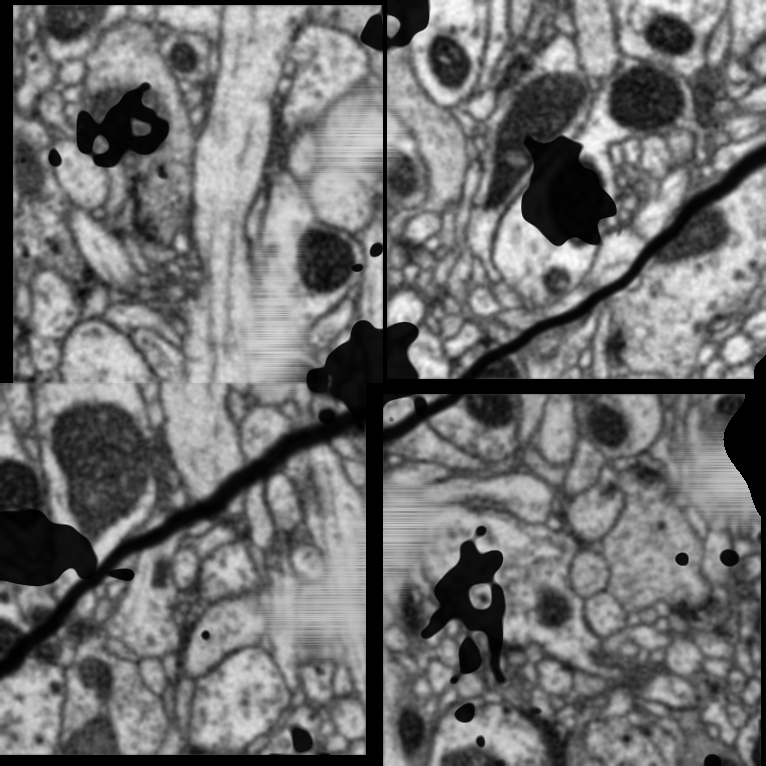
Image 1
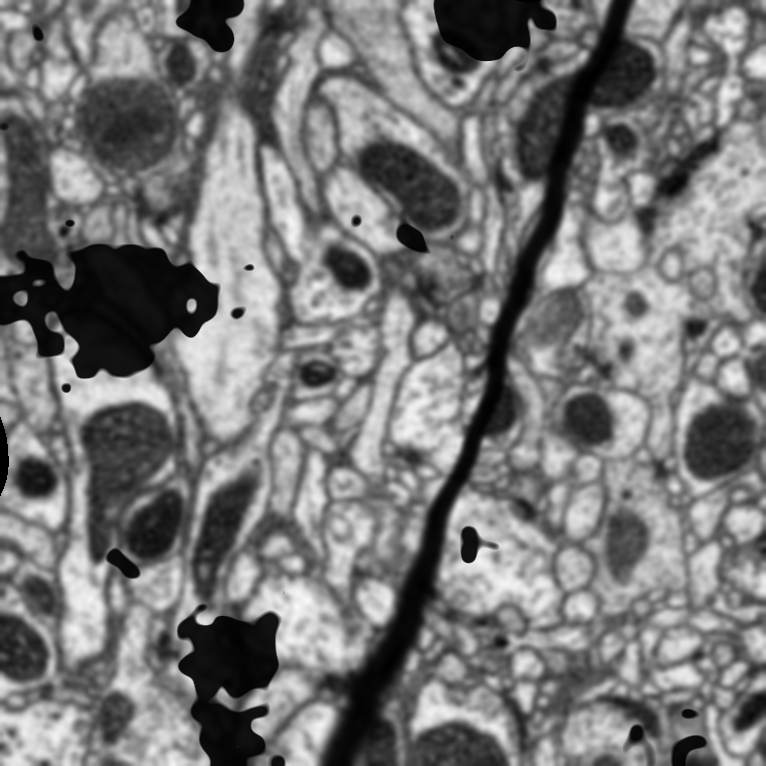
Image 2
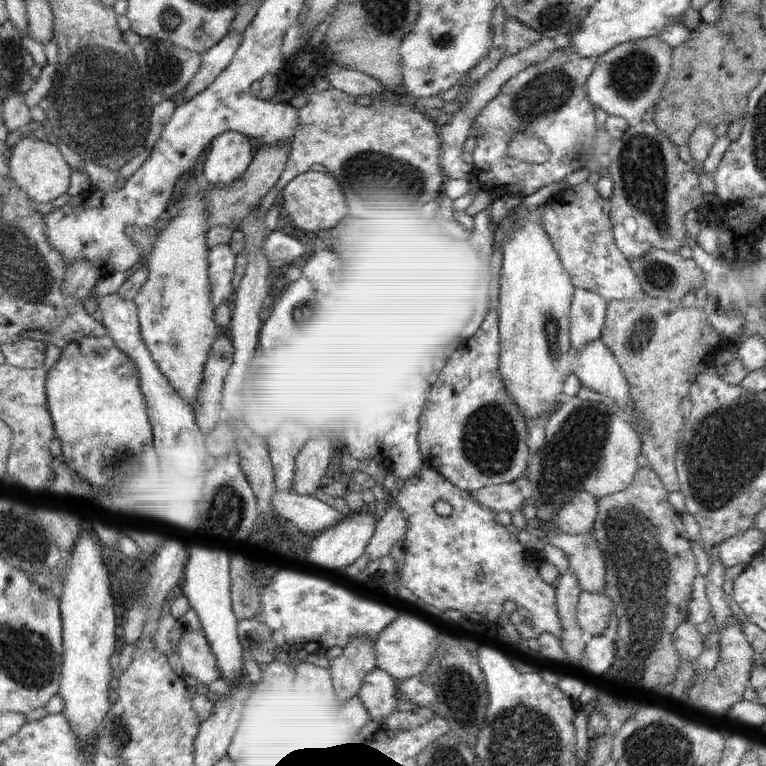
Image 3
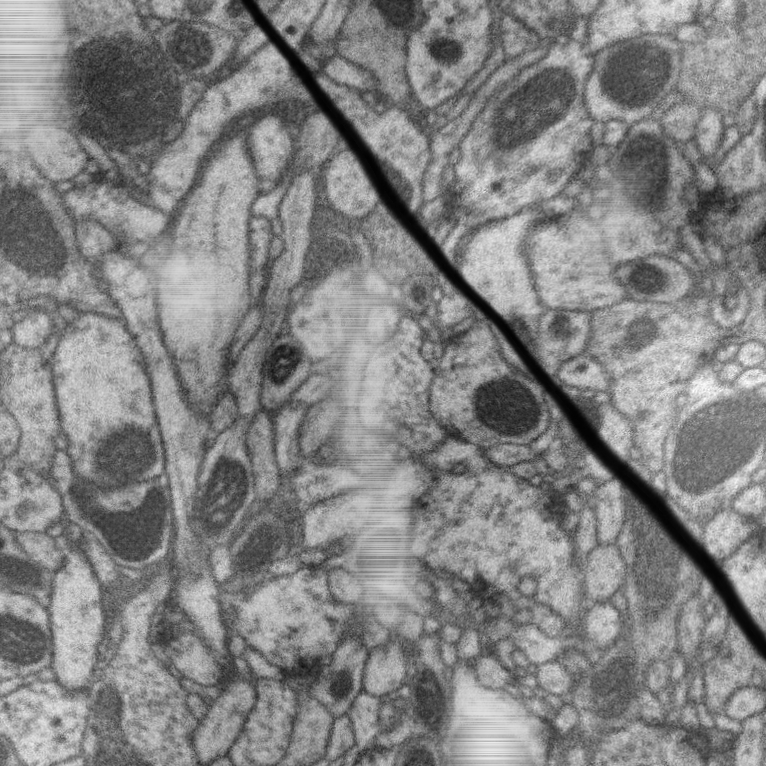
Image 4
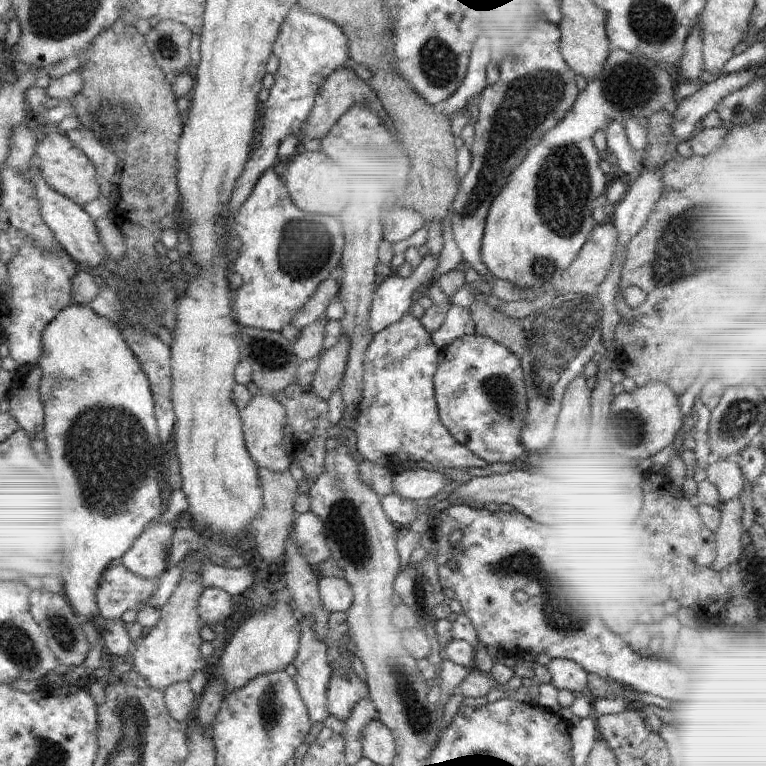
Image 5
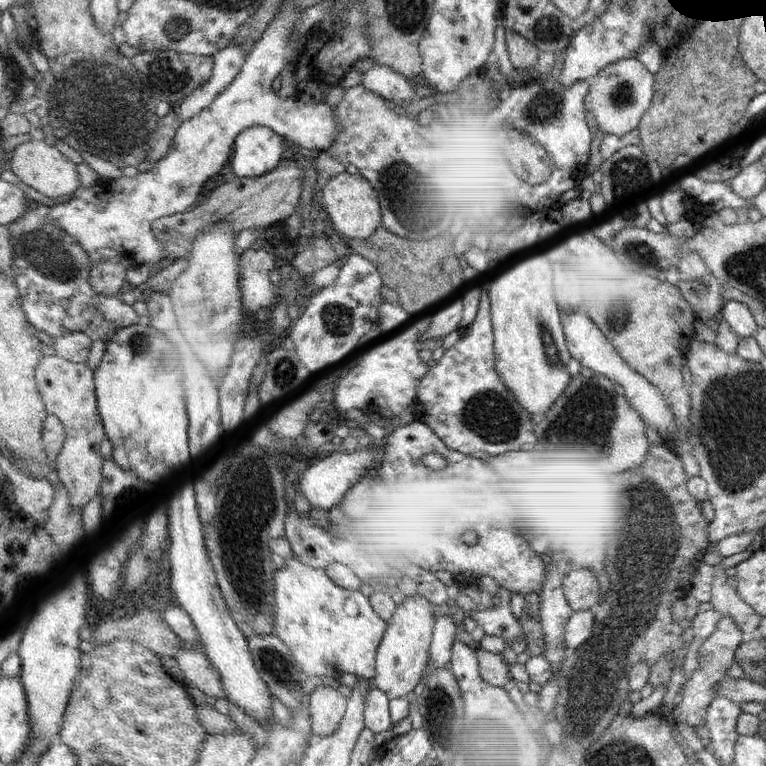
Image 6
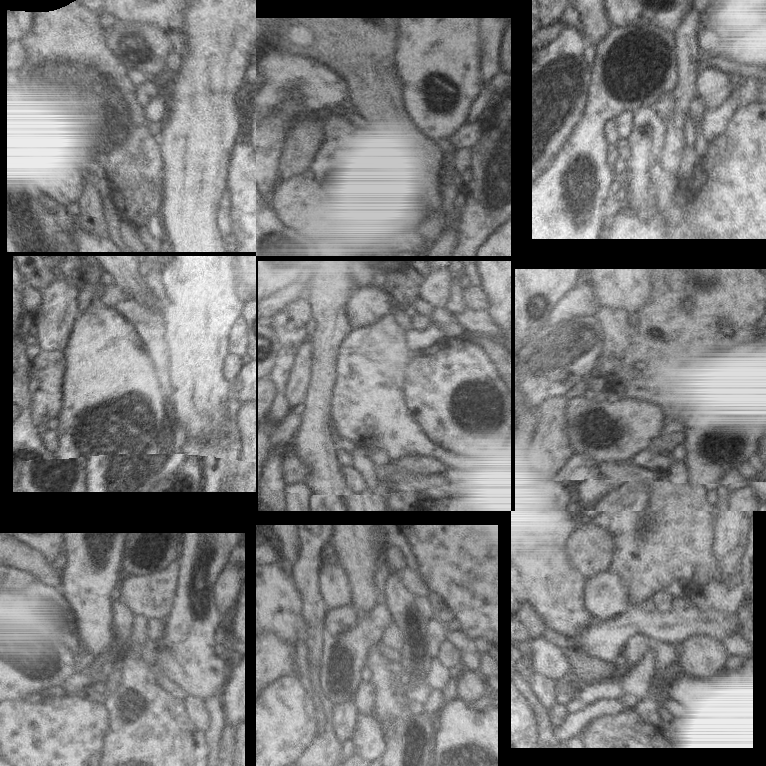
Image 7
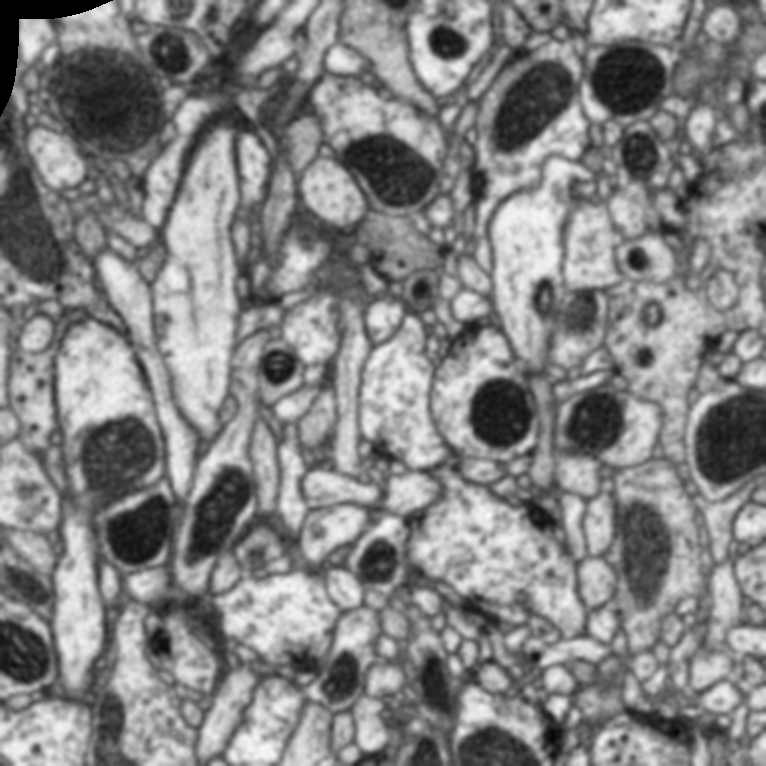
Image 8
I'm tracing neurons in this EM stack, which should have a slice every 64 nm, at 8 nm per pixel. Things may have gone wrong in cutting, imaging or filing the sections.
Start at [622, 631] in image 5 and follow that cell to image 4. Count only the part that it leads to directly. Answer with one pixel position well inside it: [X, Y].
[603, 625]

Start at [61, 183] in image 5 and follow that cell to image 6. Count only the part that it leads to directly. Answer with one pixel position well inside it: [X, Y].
[43, 168]

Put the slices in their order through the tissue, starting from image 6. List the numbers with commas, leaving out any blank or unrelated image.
6, 3, 4, 8, 2, 7, 1, 5

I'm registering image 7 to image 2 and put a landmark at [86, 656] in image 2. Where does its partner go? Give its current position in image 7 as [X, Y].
[99, 660]

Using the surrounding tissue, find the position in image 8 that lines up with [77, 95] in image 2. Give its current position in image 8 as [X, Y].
[51, 69]

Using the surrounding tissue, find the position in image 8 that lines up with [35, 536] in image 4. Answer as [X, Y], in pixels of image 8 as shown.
[34, 536]

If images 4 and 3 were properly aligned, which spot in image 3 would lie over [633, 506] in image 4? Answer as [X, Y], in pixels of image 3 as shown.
[611, 553]

